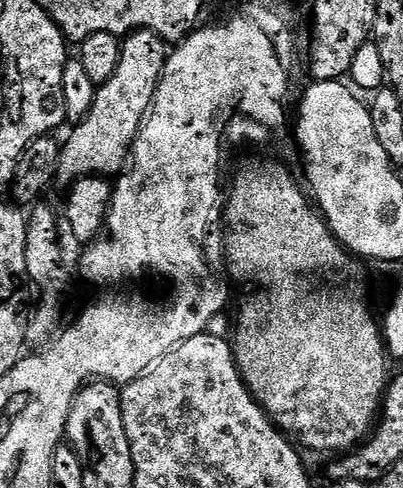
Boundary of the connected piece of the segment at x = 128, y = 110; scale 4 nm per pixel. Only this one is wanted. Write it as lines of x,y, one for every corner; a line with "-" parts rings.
148,29
131,31
121,39
119,65
115,65
115,73
111,73
109,80
98,86
97,96
91,109
84,119
74,126
77,128
70,133
69,140
64,140
57,170
56,182
58,184
72,185
77,180
86,177
113,177
126,166
131,155
133,141
153,106
153,98
161,83
161,74
165,72
165,62
169,60
169,52
170,48
165,40
160,39
155,32

